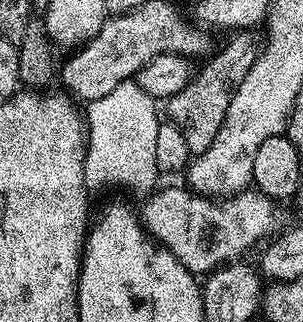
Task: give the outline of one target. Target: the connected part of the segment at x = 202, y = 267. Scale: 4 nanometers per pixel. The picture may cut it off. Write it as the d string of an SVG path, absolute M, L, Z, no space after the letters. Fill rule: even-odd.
M162 185L153 193L147 194L144 199L146 204L143 205L142 211L140 210L140 223L149 238L167 247L180 261L180 265L194 272L195 276L205 276L231 261L241 260L245 256L242 254L257 239L264 238L274 223L273 205L275 204L271 196L263 195L257 189L239 191L237 195L223 198L218 202L210 197L193 194L185 186L182 187L163 187Z

